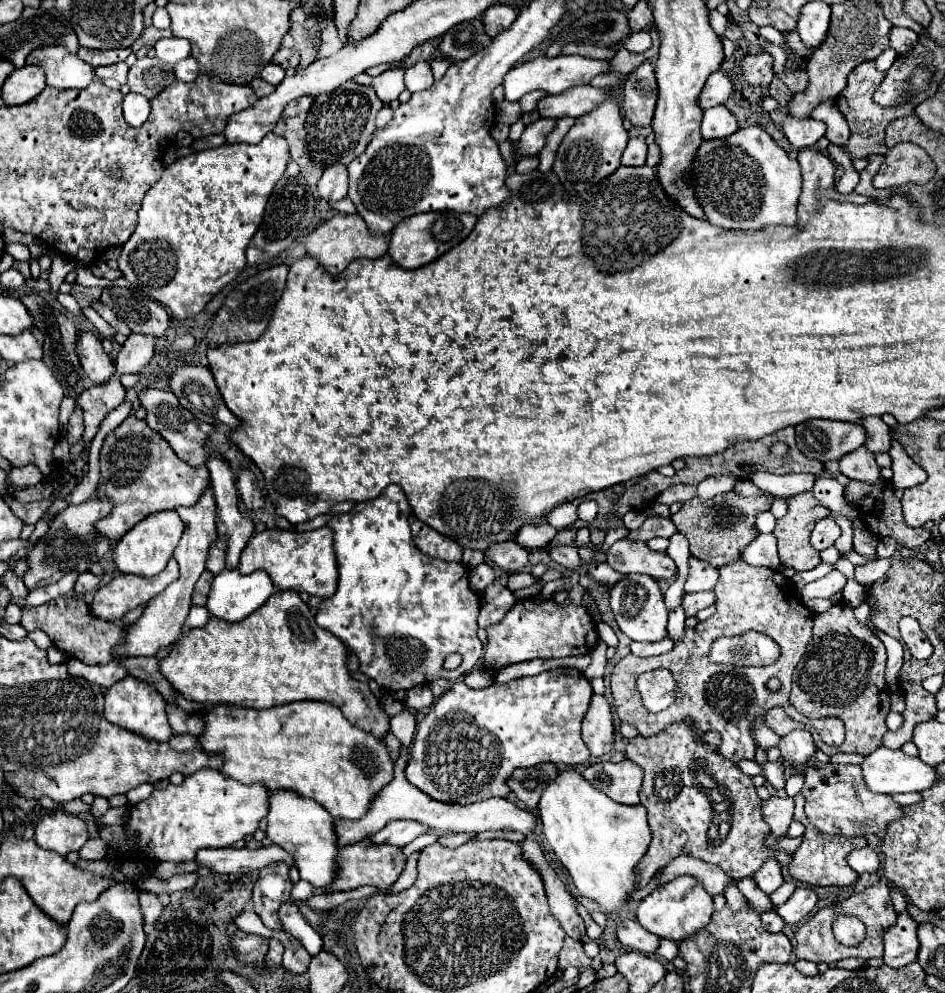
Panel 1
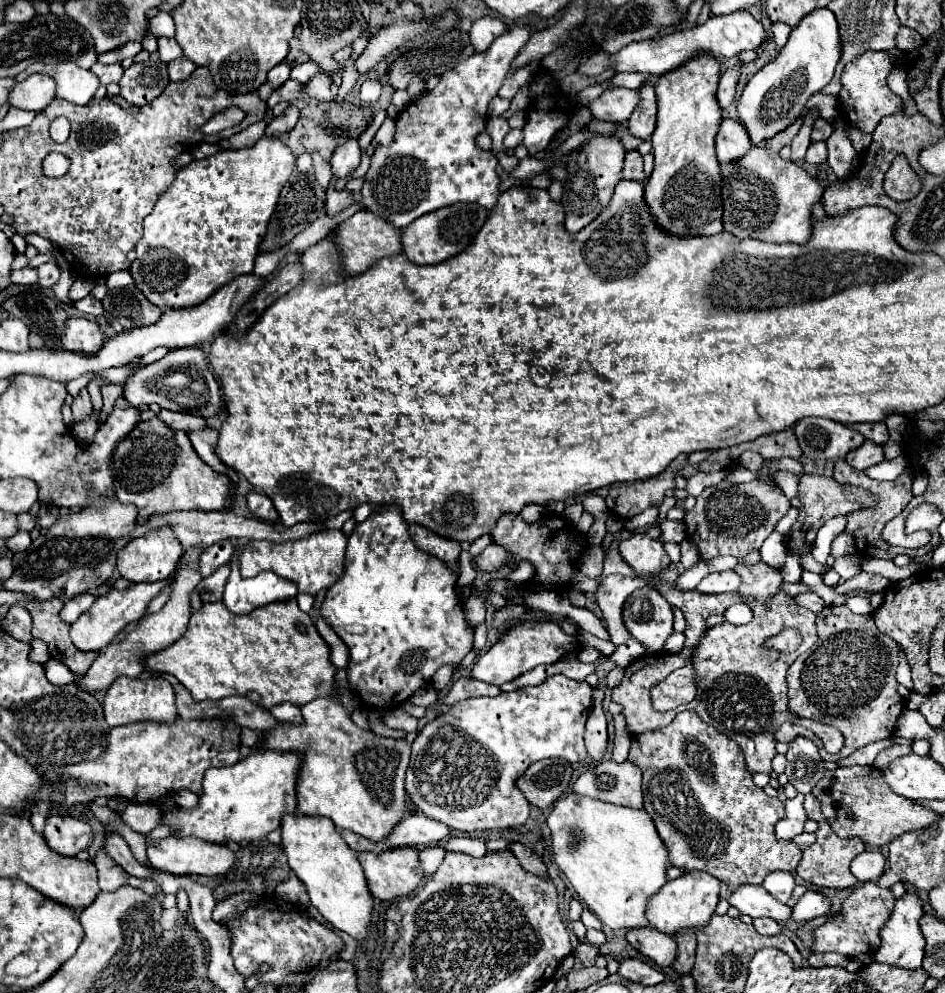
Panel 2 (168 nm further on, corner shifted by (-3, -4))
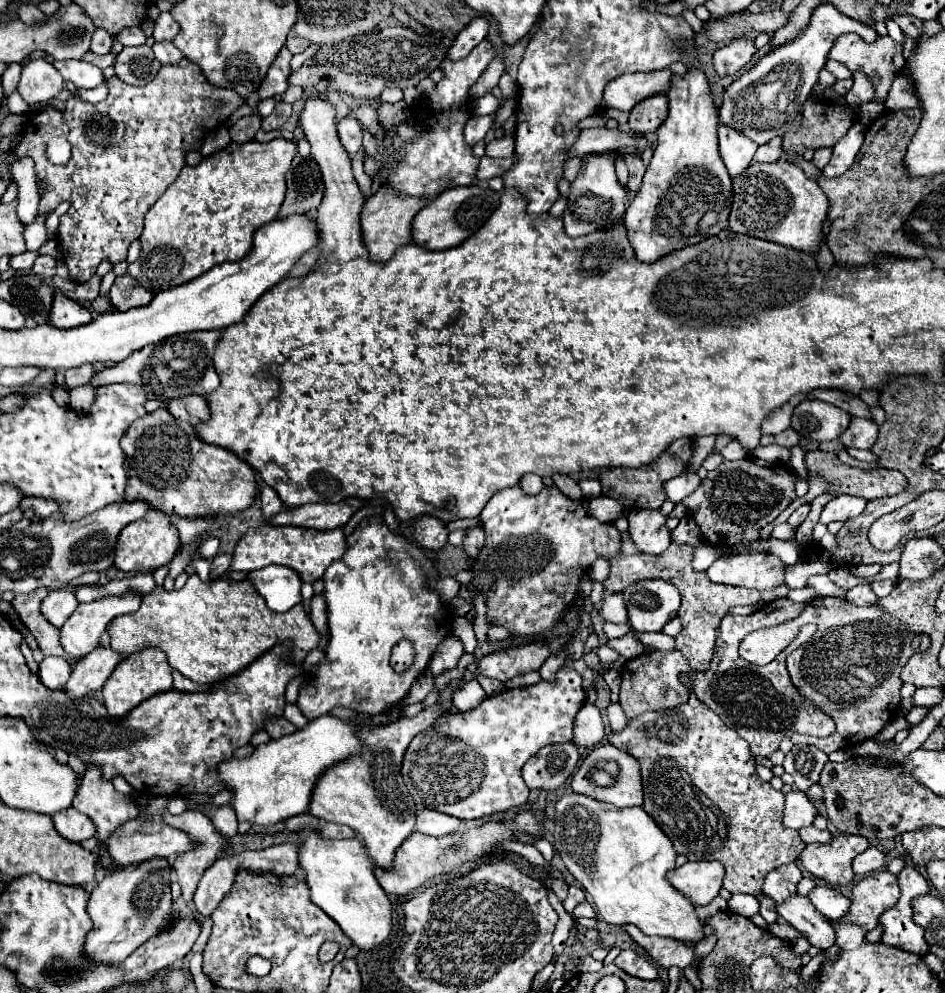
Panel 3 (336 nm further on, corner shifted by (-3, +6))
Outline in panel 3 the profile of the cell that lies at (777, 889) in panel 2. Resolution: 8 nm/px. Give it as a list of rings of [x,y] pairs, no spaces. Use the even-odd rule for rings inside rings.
[[[783,865],[777,867],[775,871],[771,871],[765,879],[763,885],[763,893],[769,895],[773,901],[783,903],[787,901],[791,895],[797,893],[797,883],[803,879],[803,873],[799,871],[799,867],[793,865]]]

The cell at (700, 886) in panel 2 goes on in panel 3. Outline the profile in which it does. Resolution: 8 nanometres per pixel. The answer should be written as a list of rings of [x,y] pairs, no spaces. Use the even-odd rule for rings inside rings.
[[[687,861],[683,867],[675,867],[667,873],[667,879],[671,881],[671,885],[679,889],[683,895],[687,895],[687,899],[691,899],[695,907],[707,905],[719,895],[723,877],[725,877],[725,869],[719,861]]]

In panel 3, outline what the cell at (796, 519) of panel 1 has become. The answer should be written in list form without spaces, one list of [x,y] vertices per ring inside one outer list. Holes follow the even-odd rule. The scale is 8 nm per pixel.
[[[809,451],[805,455],[807,461],[807,471],[809,473],[819,473],[825,479],[831,481],[831,493],[851,493],[851,495],[859,495],[865,499],[875,499],[875,497],[885,497],[885,495],[895,495],[899,491],[905,491],[907,487],[907,479],[905,475],[901,475],[899,471],[891,471],[891,469],[857,469],[857,467],[849,467],[845,463],[841,463],[837,459],[835,453],[823,453],[823,451]]]

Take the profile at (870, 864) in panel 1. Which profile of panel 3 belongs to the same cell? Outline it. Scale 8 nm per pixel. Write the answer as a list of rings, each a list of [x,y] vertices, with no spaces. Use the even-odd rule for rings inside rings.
[[[869,847],[867,851],[863,851],[861,855],[857,855],[853,859],[853,873],[855,875],[869,875],[873,871],[879,871],[885,865],[885,853]]]

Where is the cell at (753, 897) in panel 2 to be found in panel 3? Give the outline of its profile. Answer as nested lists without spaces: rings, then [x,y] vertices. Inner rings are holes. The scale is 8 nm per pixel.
[[[793,895],[787,903],[777,905],[777,913],[793,925],[813,947],[827,951],[835,941],[835,931],[831,923],[813,907],[807,897]]]

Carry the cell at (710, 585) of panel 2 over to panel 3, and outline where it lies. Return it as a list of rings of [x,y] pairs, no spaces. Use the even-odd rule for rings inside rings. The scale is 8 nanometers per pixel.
[[[731,553],[717,559],[707,575],[715,583],[769,591],[785,581],[785,563],[771,553]]]

